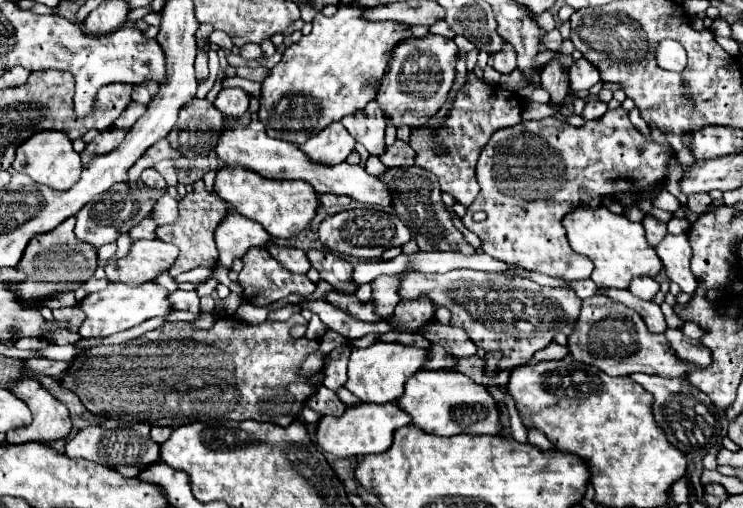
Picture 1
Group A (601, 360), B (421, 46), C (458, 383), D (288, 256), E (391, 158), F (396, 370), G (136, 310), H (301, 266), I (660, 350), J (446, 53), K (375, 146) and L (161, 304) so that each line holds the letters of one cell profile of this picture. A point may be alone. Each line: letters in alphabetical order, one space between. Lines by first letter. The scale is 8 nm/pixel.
A I
B J
C
D H
E
F
G L
K

